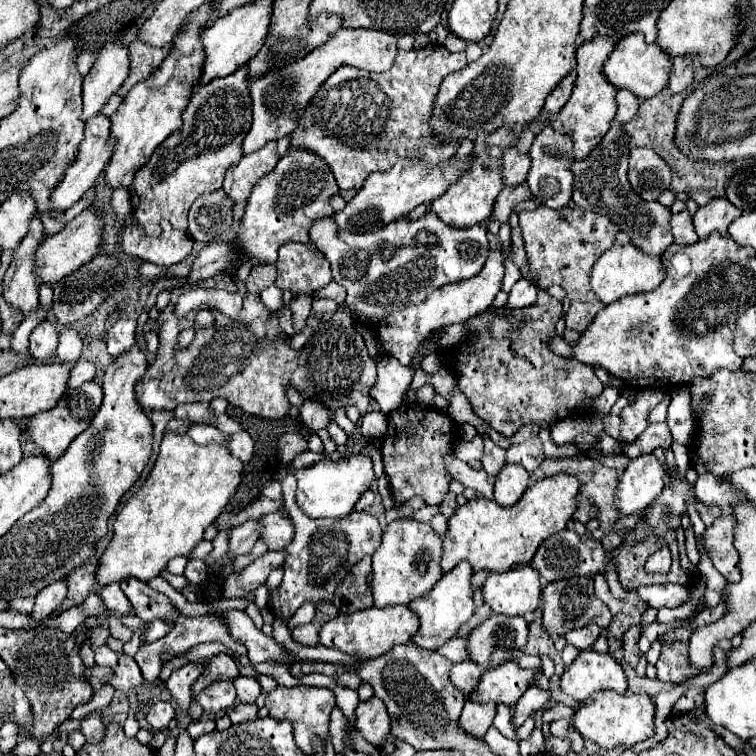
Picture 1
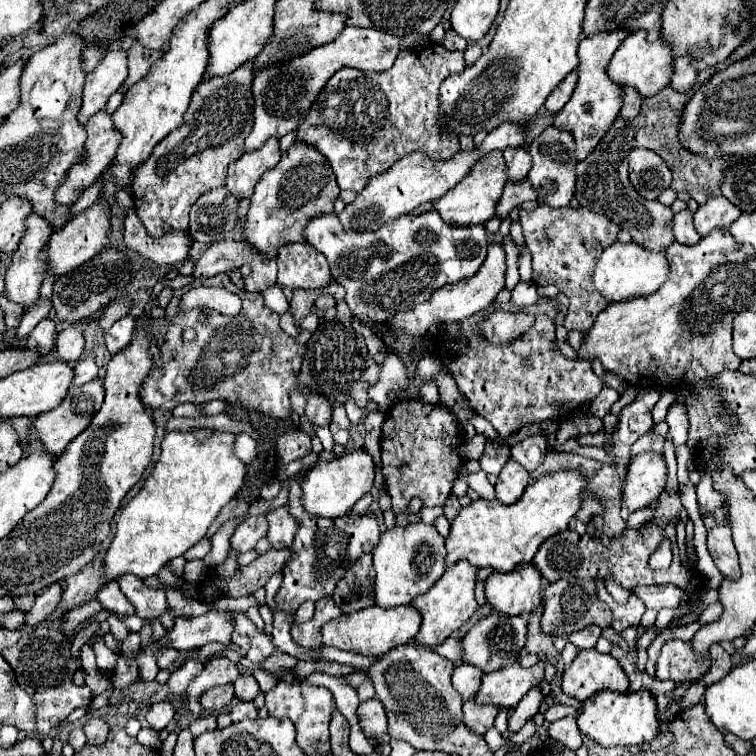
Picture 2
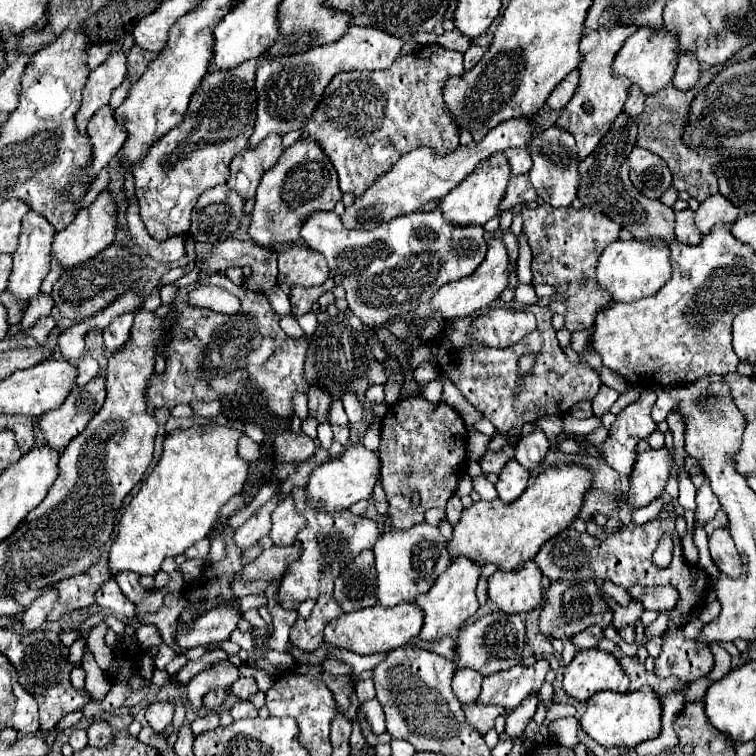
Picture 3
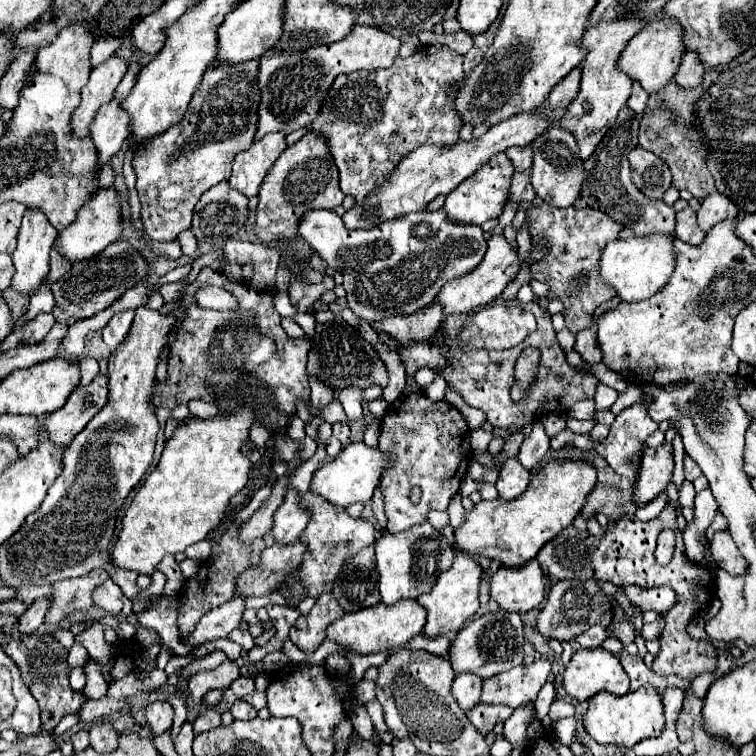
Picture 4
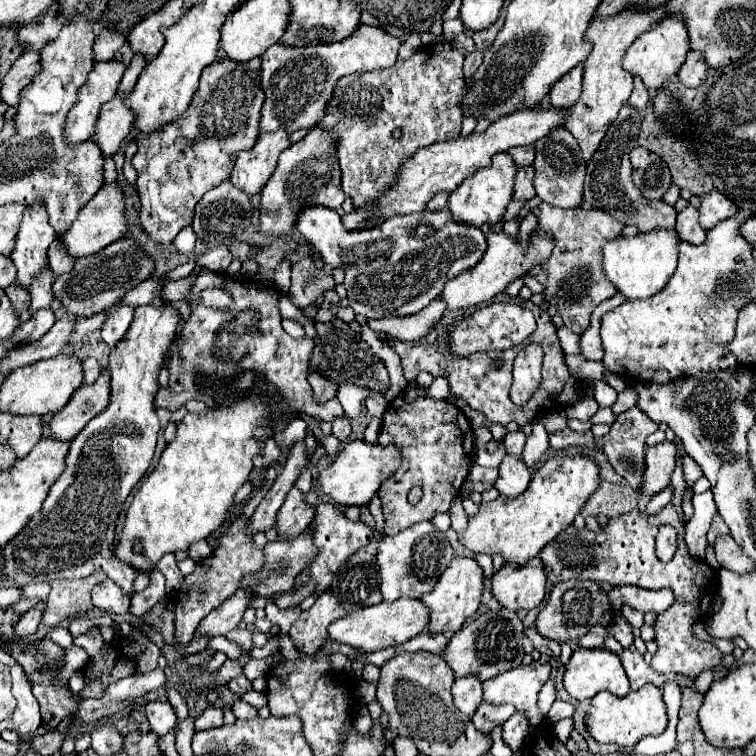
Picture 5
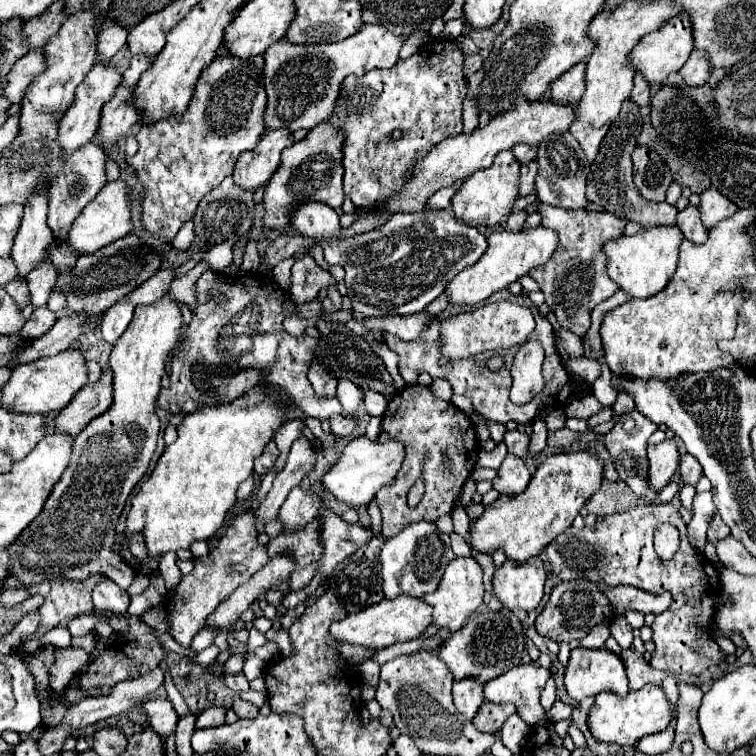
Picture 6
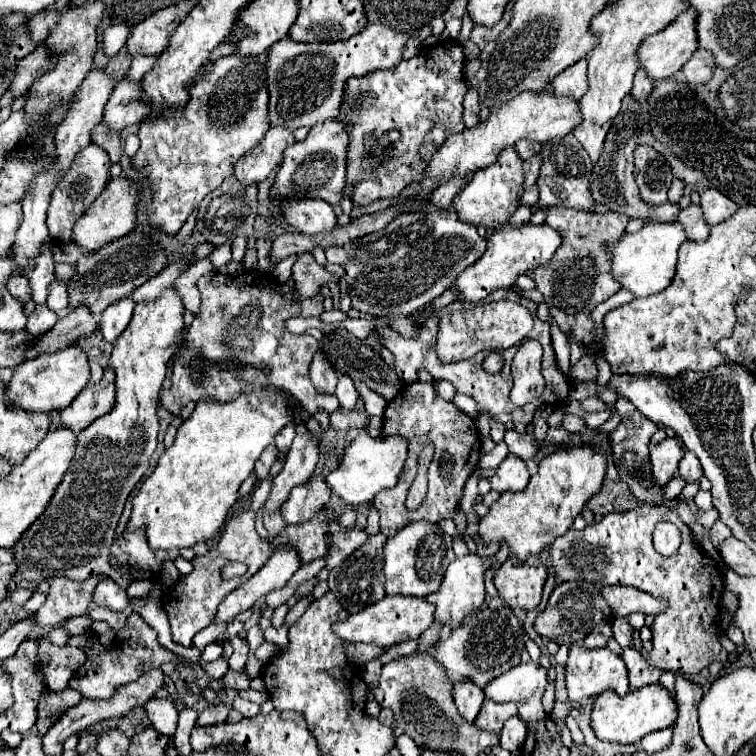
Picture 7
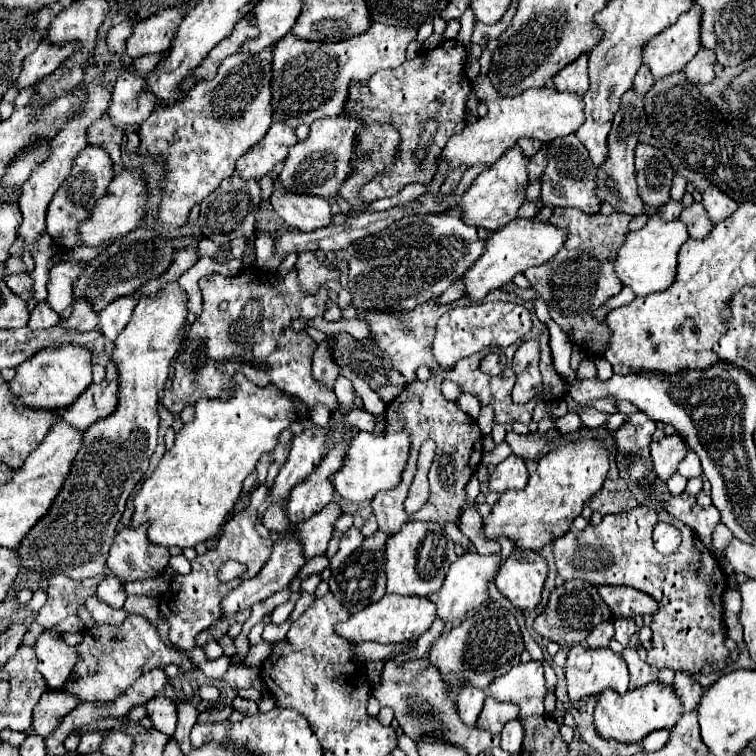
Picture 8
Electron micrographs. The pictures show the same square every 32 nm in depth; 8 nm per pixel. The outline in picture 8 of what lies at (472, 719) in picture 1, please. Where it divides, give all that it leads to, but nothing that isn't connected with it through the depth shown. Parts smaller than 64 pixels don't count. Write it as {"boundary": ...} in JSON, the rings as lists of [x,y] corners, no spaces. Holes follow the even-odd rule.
{"boundary":[[[486,696],[484,708],[482,708],[480,718],[478,718],[478,726],[482,730],[492,732],[492,734],[500,734],[508,720],[516,720],[518,718],[518,712],[520,712],[520,708],[516,704],[500,702],[494,696]]]}

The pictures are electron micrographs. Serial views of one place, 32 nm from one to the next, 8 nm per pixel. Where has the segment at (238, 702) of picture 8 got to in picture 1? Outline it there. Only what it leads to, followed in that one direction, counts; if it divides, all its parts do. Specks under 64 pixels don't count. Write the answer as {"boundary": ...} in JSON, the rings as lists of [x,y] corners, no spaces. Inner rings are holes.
{"boundary":[[[240,702],[230,710],[228,716],[230,716],[232,724],[240,724],[240,722],[246,722],[246,720],[256,720],[258,718],[258,706]]]}

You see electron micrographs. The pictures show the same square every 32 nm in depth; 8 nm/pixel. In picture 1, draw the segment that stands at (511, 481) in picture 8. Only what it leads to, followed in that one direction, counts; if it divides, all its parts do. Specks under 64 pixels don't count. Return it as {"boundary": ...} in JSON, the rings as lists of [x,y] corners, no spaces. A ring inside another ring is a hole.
{"boundary":[[[506,464],[494,482],[494,500],[500,506],[514,506],[522,498],[528,480],[530,474],[520,464]]]}

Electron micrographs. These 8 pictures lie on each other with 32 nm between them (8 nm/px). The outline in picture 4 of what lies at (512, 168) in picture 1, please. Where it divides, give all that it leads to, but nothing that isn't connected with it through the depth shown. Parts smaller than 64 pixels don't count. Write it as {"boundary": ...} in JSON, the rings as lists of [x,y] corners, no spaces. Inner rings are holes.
{"boundary":[[[530,146],[510,148],[510,150],[506,150],[506,156],[512,160],[516,172],[522,172],[522,170],[532,168],[532,148]]]}

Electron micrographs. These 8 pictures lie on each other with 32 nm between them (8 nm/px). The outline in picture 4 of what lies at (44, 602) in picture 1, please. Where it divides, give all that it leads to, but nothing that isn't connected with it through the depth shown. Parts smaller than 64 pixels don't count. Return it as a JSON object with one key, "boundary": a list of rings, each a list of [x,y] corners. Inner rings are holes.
{"boundary":[[[50,596],[36,600],[36,602],[20,616],[18,630],[20,630],[22,634],[32,634],[32,632],[36,632],[38,626],[42,624],[42,620],[44,620],[44,614],[48,612],[48,606],[50,606]]]}

